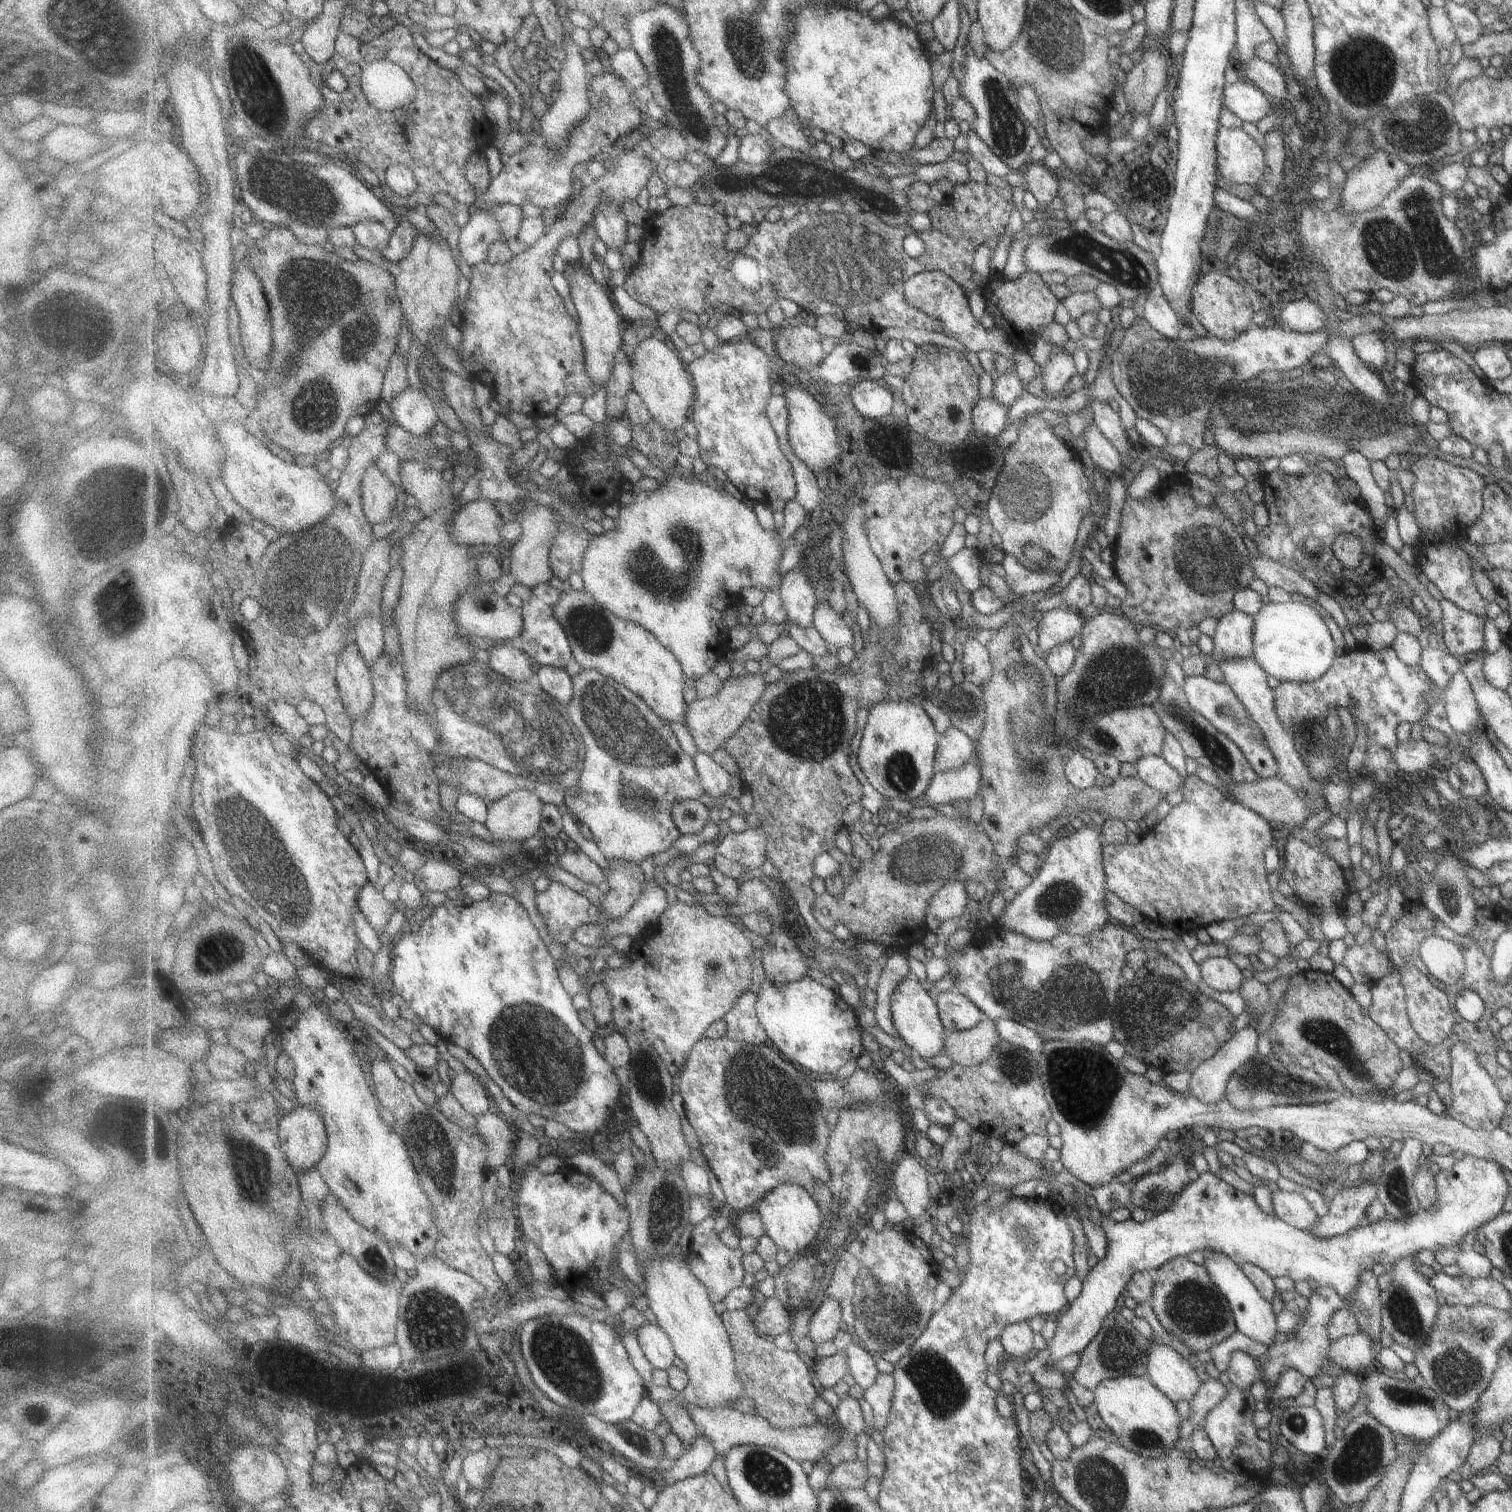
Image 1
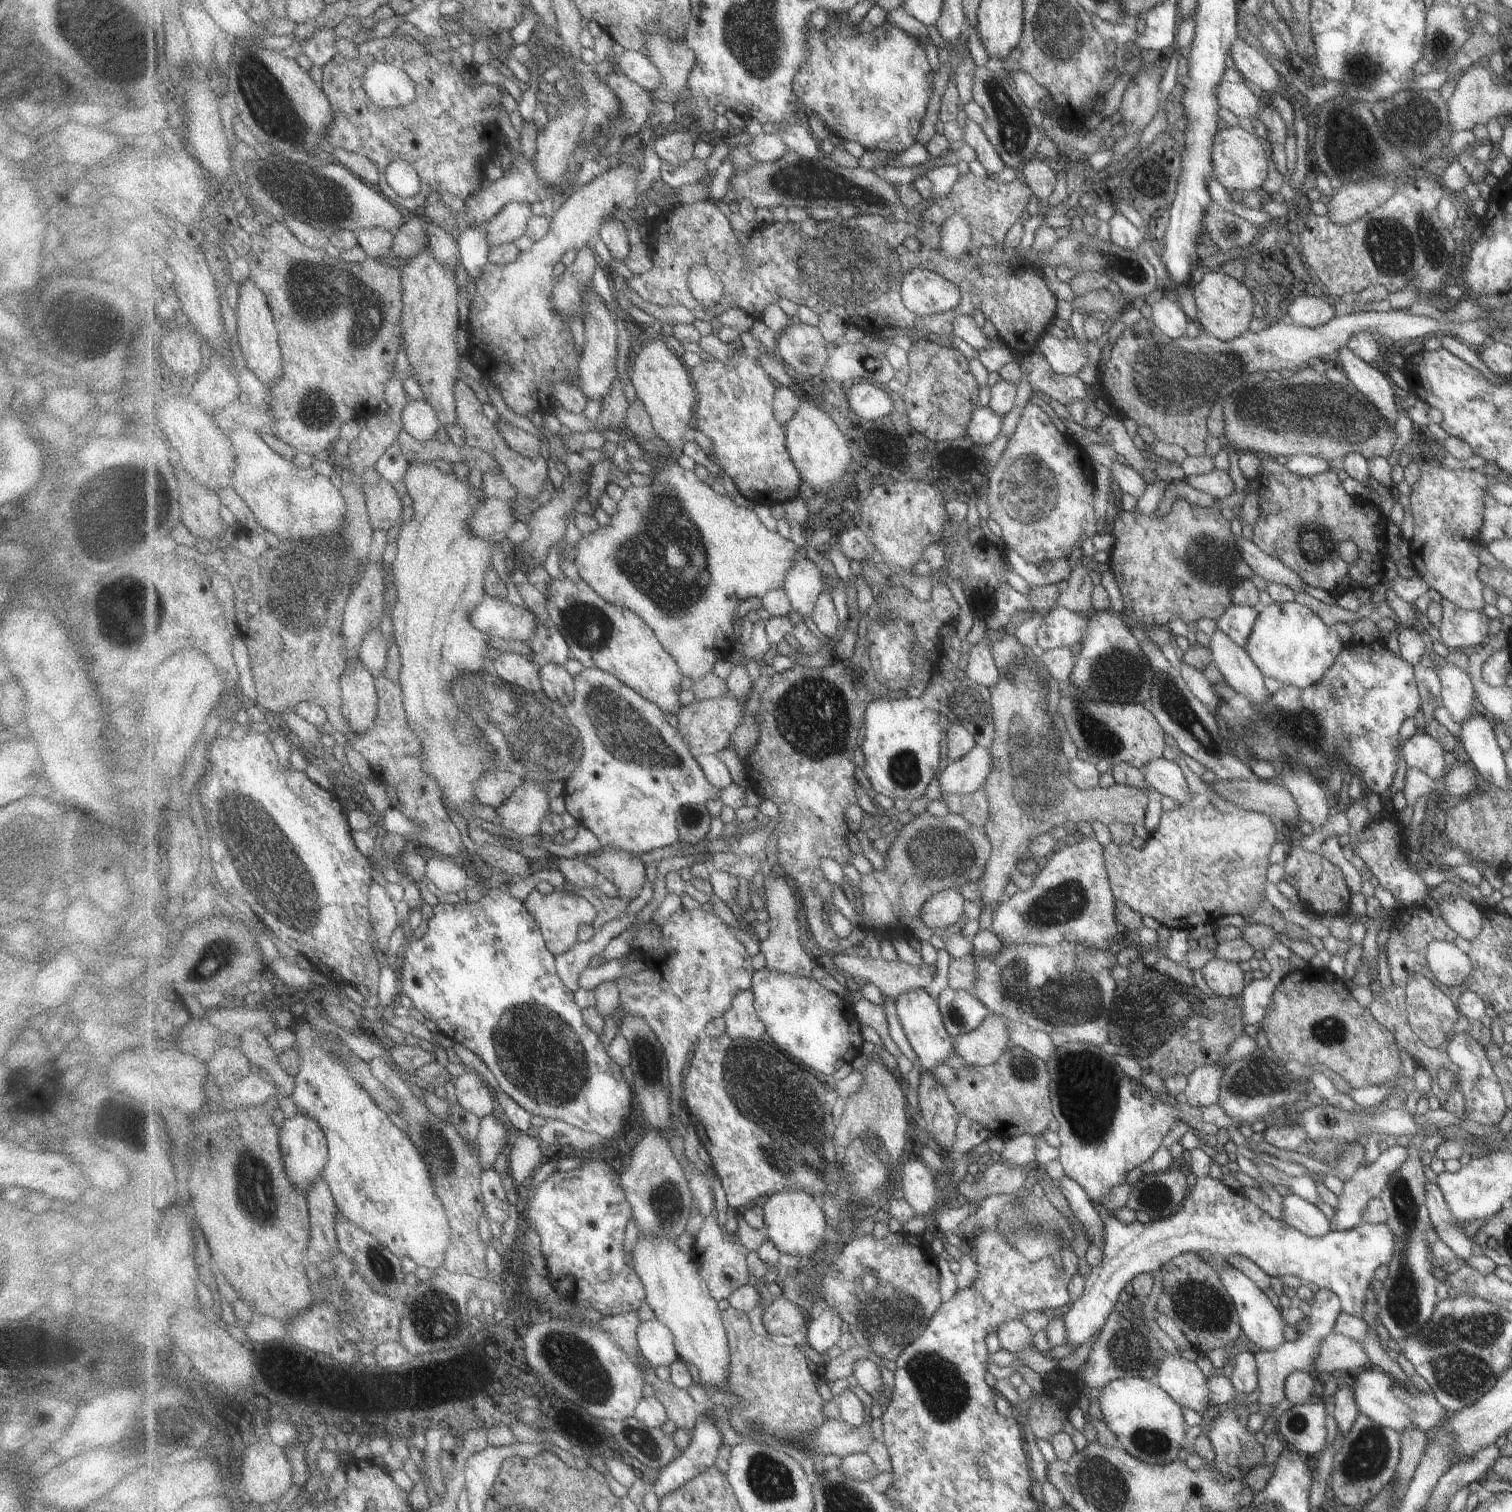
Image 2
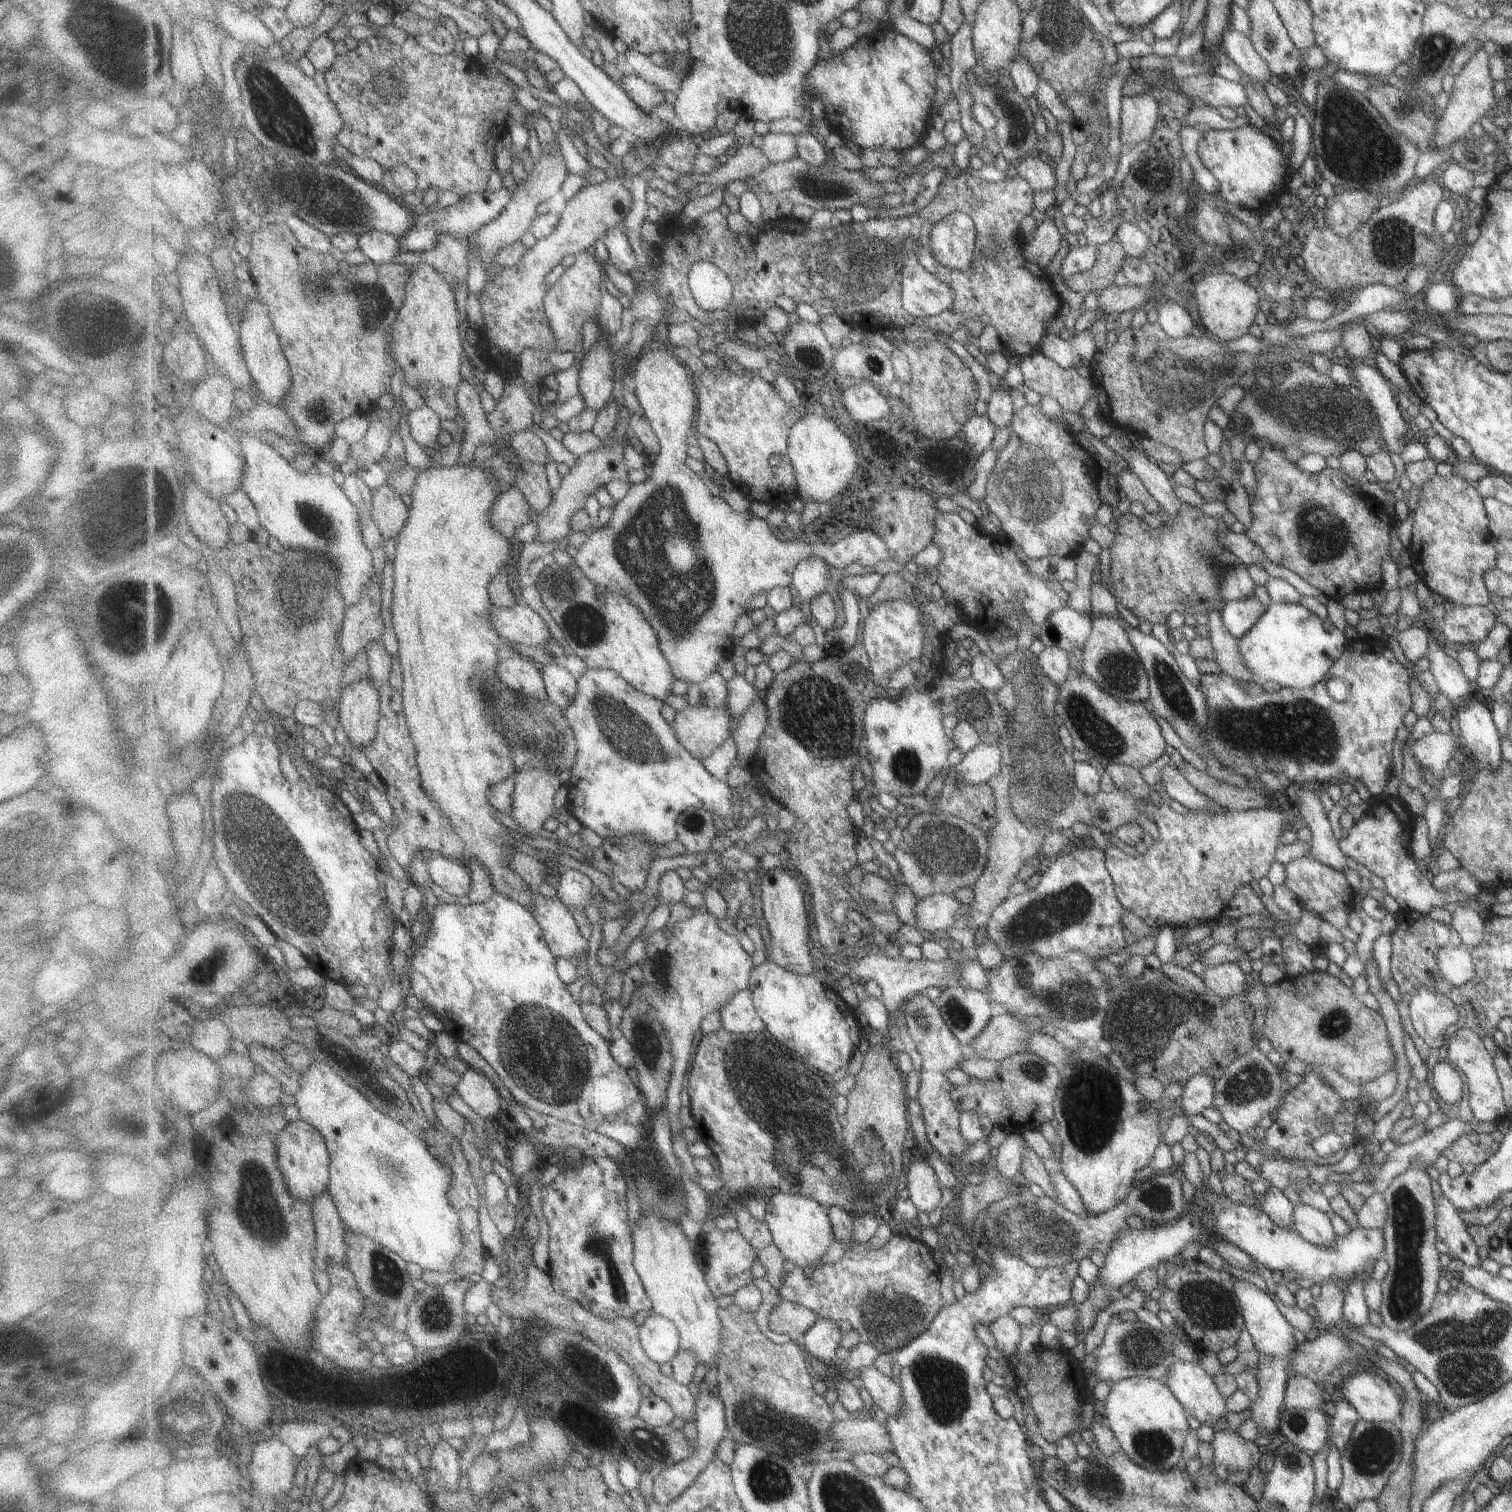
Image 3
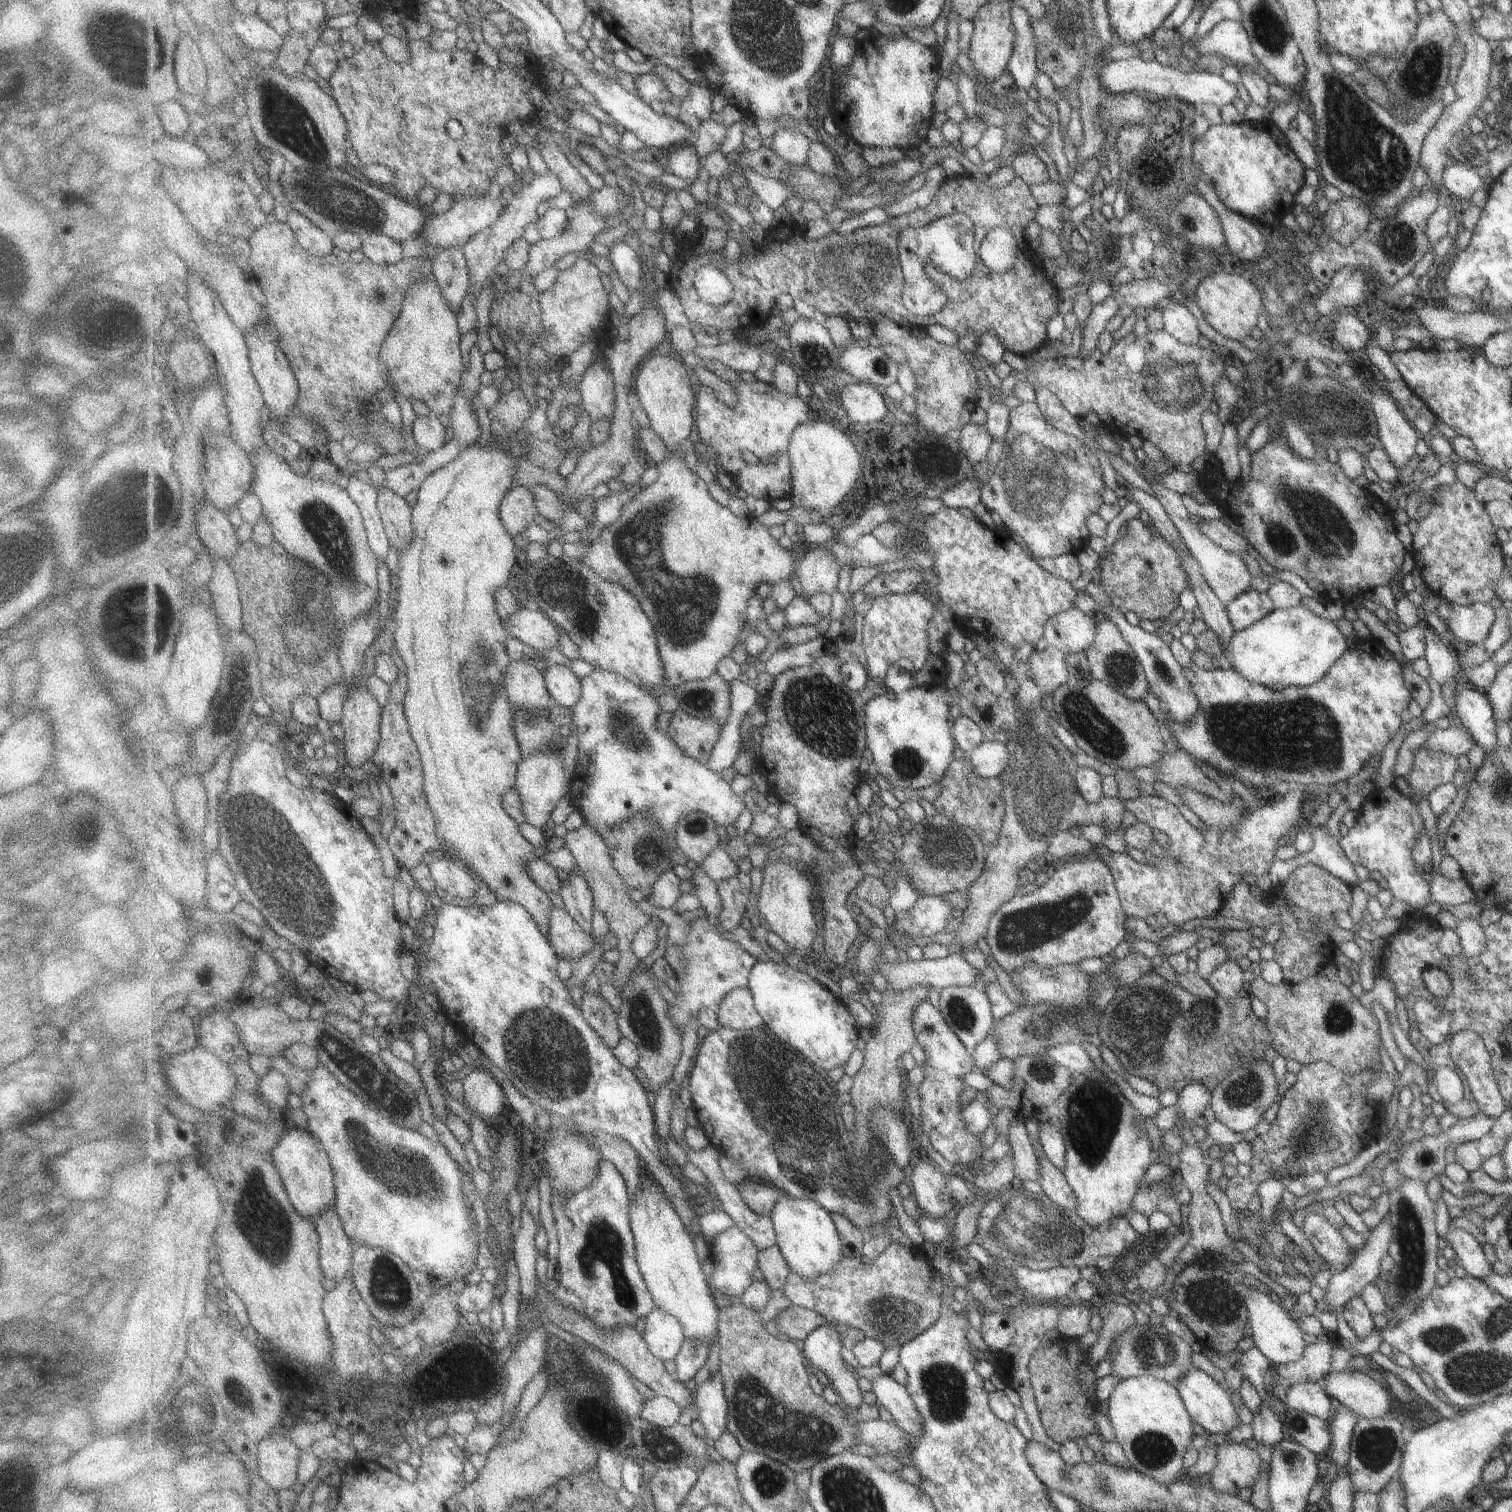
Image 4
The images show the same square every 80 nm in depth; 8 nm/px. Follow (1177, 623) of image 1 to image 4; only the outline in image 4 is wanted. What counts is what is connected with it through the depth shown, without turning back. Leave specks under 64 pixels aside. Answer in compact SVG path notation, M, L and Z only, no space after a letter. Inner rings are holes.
M1138 517L1124 522L1122 532L1111 544L1111 550L1106 557L1101 558L1101 588L1109 598L1112 606L1121 613L1133 612L1141 619L1154 621L1160 625L1169 623L1170 613L1178 605L1178 595L1189 588L1187 574L1181 568L1181 556L1173 550L1173 546L1162 543L1159 534L1150 526L1146 527Z

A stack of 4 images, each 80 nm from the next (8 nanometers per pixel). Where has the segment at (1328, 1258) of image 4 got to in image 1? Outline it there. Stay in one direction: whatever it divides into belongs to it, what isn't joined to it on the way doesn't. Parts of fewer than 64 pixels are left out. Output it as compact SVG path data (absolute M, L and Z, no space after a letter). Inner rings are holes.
M1270 1192L1270 1202L1274 1216L1292 1228L1307 1231L1317 1222L1318 1216L1296 1192Z

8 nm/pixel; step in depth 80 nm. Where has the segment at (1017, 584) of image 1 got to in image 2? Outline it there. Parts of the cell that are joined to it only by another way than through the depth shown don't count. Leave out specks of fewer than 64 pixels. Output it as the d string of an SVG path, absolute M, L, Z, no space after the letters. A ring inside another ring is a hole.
M1006 551L1005 562L1009 566L1009 571L1021 576L1030 588L1067 581L1071 570L1067 559L1047 560L1041 564L1030 565L1015 551Z

